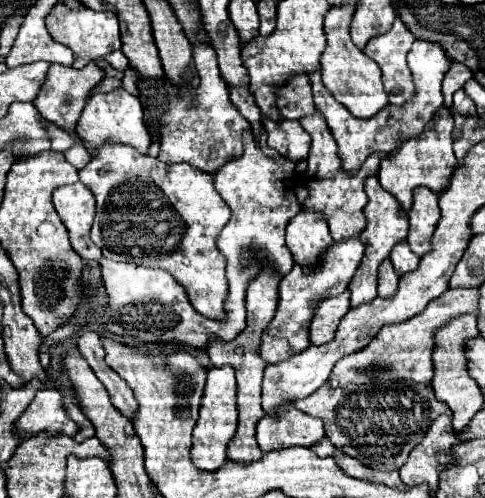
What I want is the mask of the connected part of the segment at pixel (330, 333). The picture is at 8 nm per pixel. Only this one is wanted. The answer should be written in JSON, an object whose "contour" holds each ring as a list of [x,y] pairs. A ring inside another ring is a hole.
{"contour":[[[344,291],[342,295],[324,299],[312,319],[310,325],[310,343],[312,345],[324,345],[328,341],[332,341],[332,337],[336,335],[336,327],[340,323],[340,319],[348,313],[350,309],[350,295],[348,291]]]}

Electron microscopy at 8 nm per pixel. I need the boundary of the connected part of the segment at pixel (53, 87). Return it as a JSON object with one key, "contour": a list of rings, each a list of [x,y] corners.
{"contour":[[[96,61],[88,63],[86,67],[82,69],[74,69],[74,67],[64,67],[64,65],[52,65],[50,71],[48,71],[48,77],[46,77],[46,83],[42,85],[34,105],[38,107],[40,115],[52,123],[56,123],[58,127],[66,129],[68,133],[74,133],[74,127],[76,127],[76,121],[86,105],[86,97],[88,93],[104,79],[104,69],[98,67]]]}

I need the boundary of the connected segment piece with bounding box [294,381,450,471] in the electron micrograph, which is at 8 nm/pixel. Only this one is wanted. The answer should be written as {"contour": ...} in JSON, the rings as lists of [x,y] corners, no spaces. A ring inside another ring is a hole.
{"contour":[[[326,381],[322,391],[314,391],[312,395],[294,401],[294,407],[306,415],[322,419],[328,439],[332,439],[332,443],[346,455],[352,455],[360,463],[380,471],[400,469],[412,447],[420,443],[430,423],[442,413],[450,415],[450,407],[436,401],[432,385],[416,385],[404,381],[376,381],[370,385],[354,385],[354,387],[356,389],[352,389],[352,385],[346,385],[346,391],[336,391]],[[352,391],[360,391],[362,407],[346,405]]]}

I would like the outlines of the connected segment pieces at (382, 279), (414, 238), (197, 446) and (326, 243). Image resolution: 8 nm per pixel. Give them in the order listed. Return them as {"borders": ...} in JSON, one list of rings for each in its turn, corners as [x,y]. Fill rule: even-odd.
{"borders":[[[[386,259],[382,265],[380,265],[380,271],[378,271],[378,297],[382,299],[390,299],[396,289],[398,289],[398,277],[394,273],[394,267],[390,263],[390,259]]],[[[420,187],[418,191],[414,191],[414,203],[408,215],[408,221],[410,221],[408,245],[418,257],[432,251],[430,249],[432,235],[434,235],[438,219],[440,219],[438,195],[432,193],[428,187]]],[[[228,365],[212,367],[212,369],[208,369],[208,381],[206,381],[204,397],[200,403],[200,417],[194,427],[194,435],[192,435],[190,457],[198,469],[216,471],[226,461],[226,449],[228,449],[228,443],[236,435],[236,425],[238,425],[238,413],[236,413],[234,369]]],[[[302,209],[286,227],[286,245],[298,265],[316,265],[318,255],[332,245],[328,221],[324,215]]]]}

